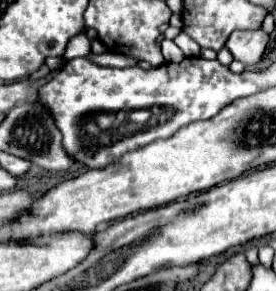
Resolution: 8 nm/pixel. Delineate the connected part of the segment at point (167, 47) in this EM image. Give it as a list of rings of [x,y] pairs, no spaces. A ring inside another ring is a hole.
[[[164,39],[161,42],[161,51],[166,63],[169,63],[169,61],[179,63],[179,61],[182,61],[185,57],[174,41],[169,39]]]

